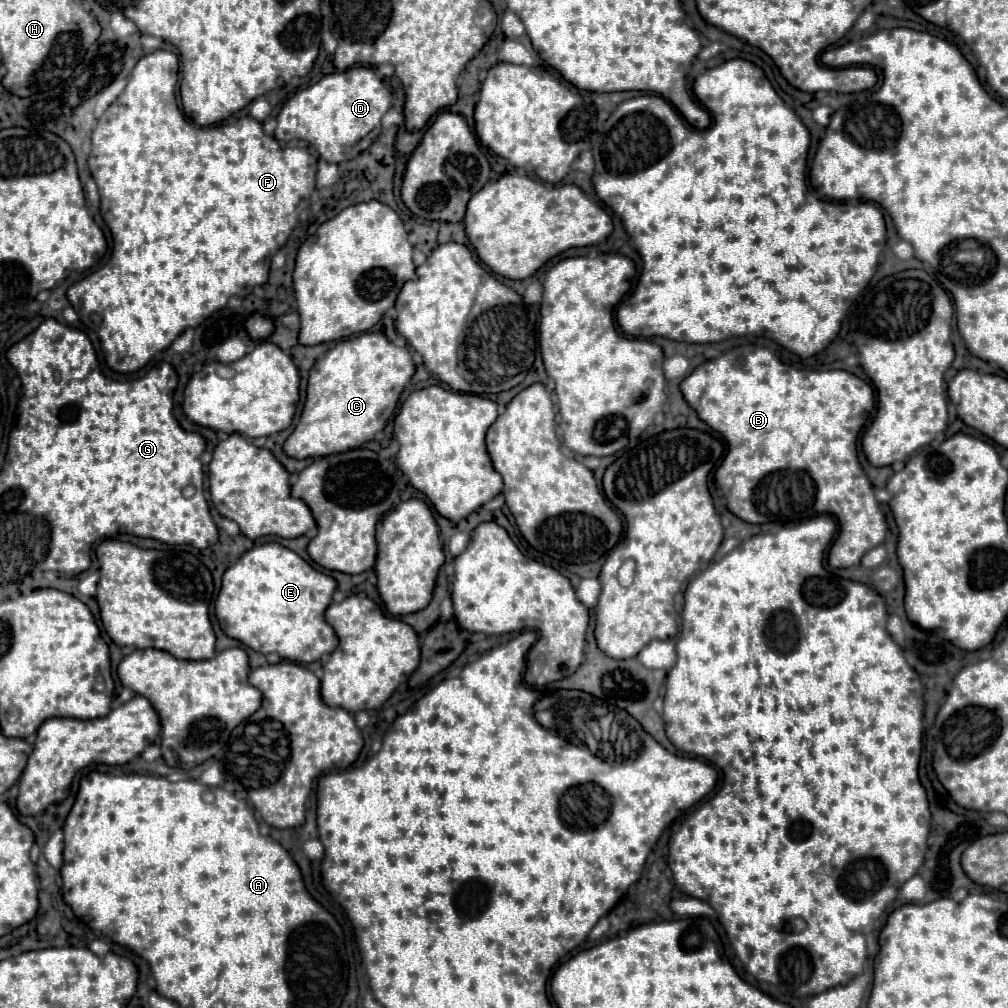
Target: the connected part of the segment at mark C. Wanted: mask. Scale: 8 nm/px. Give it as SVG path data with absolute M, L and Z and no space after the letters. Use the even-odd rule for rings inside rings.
M380 331L364 332L337 342L310 371L308 399L296 429L284 443L286 455L308 459L358 449L388 425L414 371L416 365L410 351L396 347Z

